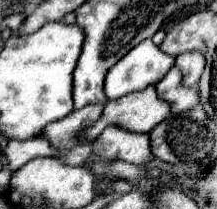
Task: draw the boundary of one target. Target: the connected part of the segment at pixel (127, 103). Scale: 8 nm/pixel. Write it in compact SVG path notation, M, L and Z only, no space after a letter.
M149 85L147 89L141 89L137 93L127 93L121 99L109 101L103 109L103 115L99 117L93 127L87 129L85 137L95 139L107 125L119 125L127 131L135 133L149 133L155 125L159 125L171 111L171 105L167 101L159 101L159 95L155 93L155 85Z

